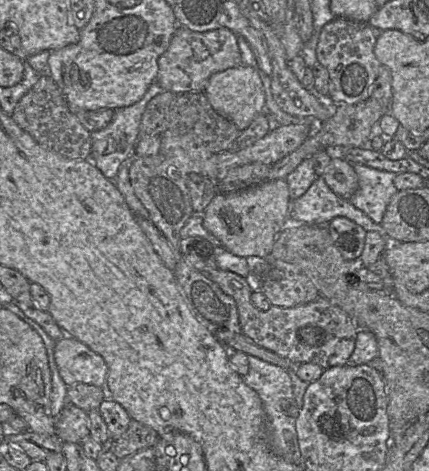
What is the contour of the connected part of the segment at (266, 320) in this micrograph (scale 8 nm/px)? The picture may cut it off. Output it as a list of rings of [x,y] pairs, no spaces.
[[[217,268],[209,273],[209,278],[235,300],[241,332],[257,345],[288,359],[295,366],[314,363],[327,369],[349,363],[359,328],[344,310],[325,297],[320,295],[312,302],[289,308],[271,305],[267,311],[262,311],[251,300],[255,287],[251,277],[244,278]]]

